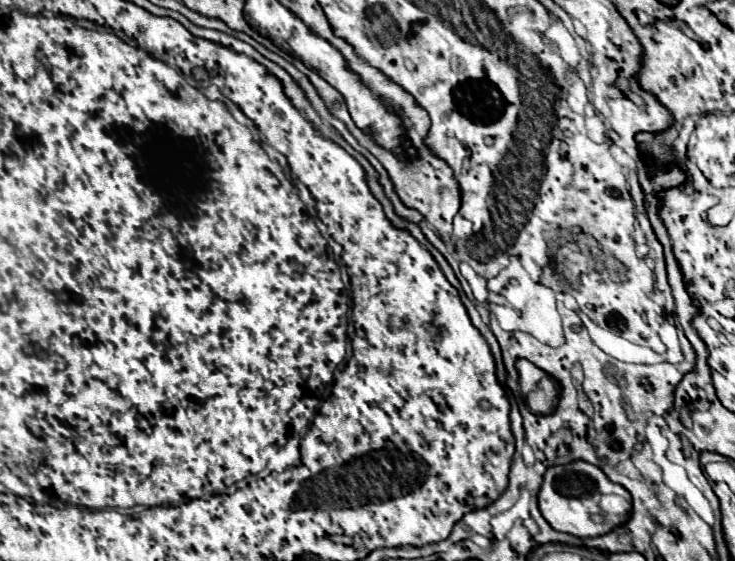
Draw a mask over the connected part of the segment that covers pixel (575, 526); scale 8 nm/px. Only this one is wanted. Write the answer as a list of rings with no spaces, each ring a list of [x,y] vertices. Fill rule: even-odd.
[[[571,461],[567,465],[555,465],[555,467],[549,467],[545,473],[545,479],[539,491],[539,511],[555,531],[563,531],[579,539],[599,537],[627,521],[627,515],[625,515],[625,517],[609,519],[609,523],[597,525],[591,517],[601,513],[601,507],[599,507],[601,495],[619,495],[631,501],[631,493],[623,485],[613,483],[597,465],[591,465],[587,461]]]

